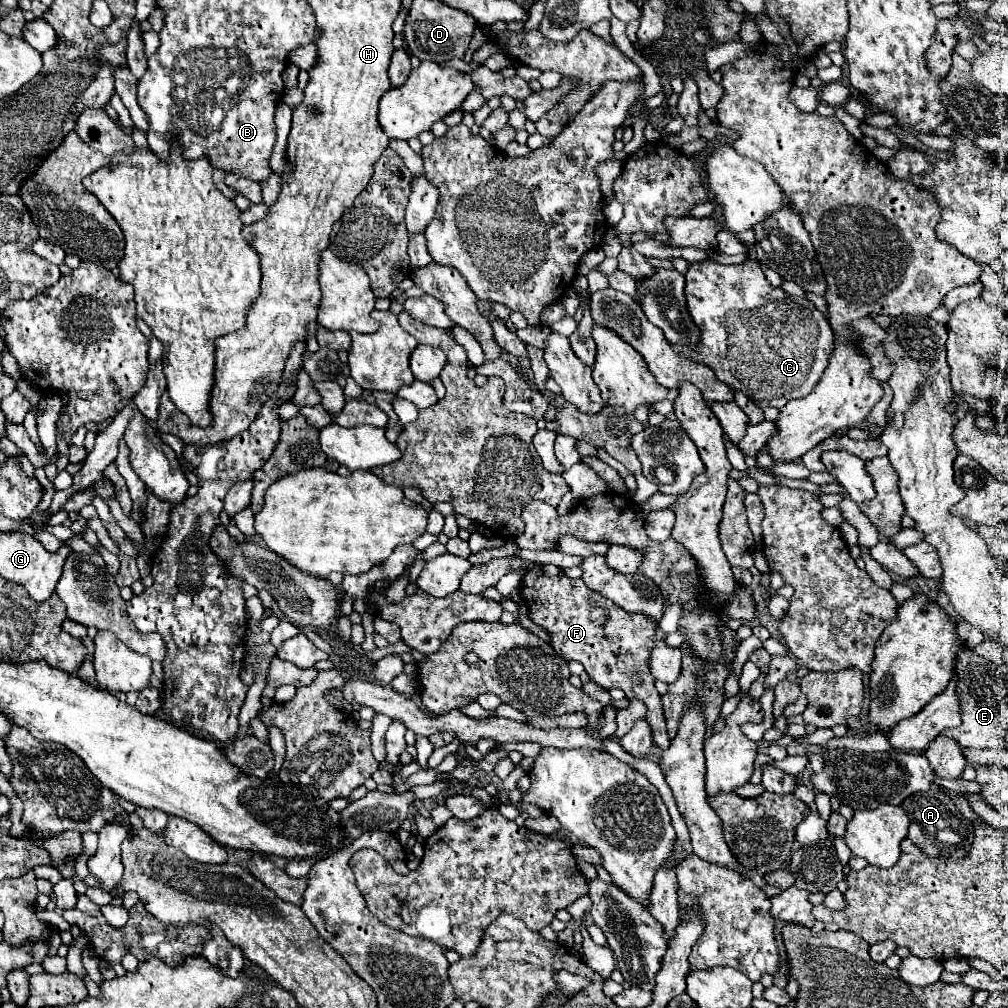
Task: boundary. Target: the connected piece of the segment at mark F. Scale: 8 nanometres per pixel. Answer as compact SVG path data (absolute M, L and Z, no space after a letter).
M500 558L482 566L472 566L464 574L460 590L464 594L480 594L482 590L494 586L502 578L502 574L518 568L526 570L522 576L520 594L530 610L530 620L548 632L552 648L562 654L562 658L580 662L586 668L590 680L598 686L606 690L620 688L626 692L626 698L642 700L648 706L646 720L652 728L652 742L660 750L666 750L670 746L670 738L666 734L660 694L654 688L654 678L650 676L648 668L654 624L642 614L630 614L620 610L608 598L592 592L584 584L584 580L568 578L554 564L532 564L520 558Z

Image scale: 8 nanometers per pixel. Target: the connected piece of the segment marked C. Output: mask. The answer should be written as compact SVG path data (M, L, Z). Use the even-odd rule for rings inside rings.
M746 258L742 264L716 264L712 260L696 262L686 272L686 306L694 324L700 330L700 338L696 348L688 344L672 344L678 356L688 360L706 364L714 370L716 378L730 388L742 390L750 402L760 408L784 408L790 400L804 398L812 392L812 388L822 378L828 358L834 350L834 332L822 312L810 302L796 296L786 294L782 288L770 286L760 264L754 258Z

